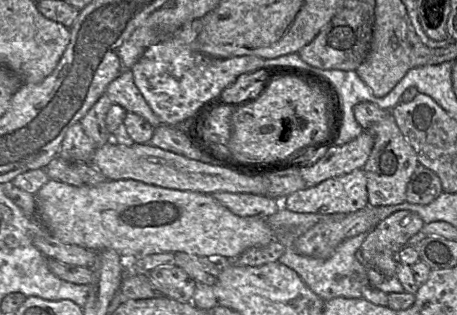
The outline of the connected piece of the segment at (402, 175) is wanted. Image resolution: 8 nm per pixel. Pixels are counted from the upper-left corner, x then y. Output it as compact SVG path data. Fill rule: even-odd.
M391 111L364 131L371 134L374 139L372 151L362 168L367 179L368 205L381 207L406 202L407 185L419 165L415 150L402 135Z

